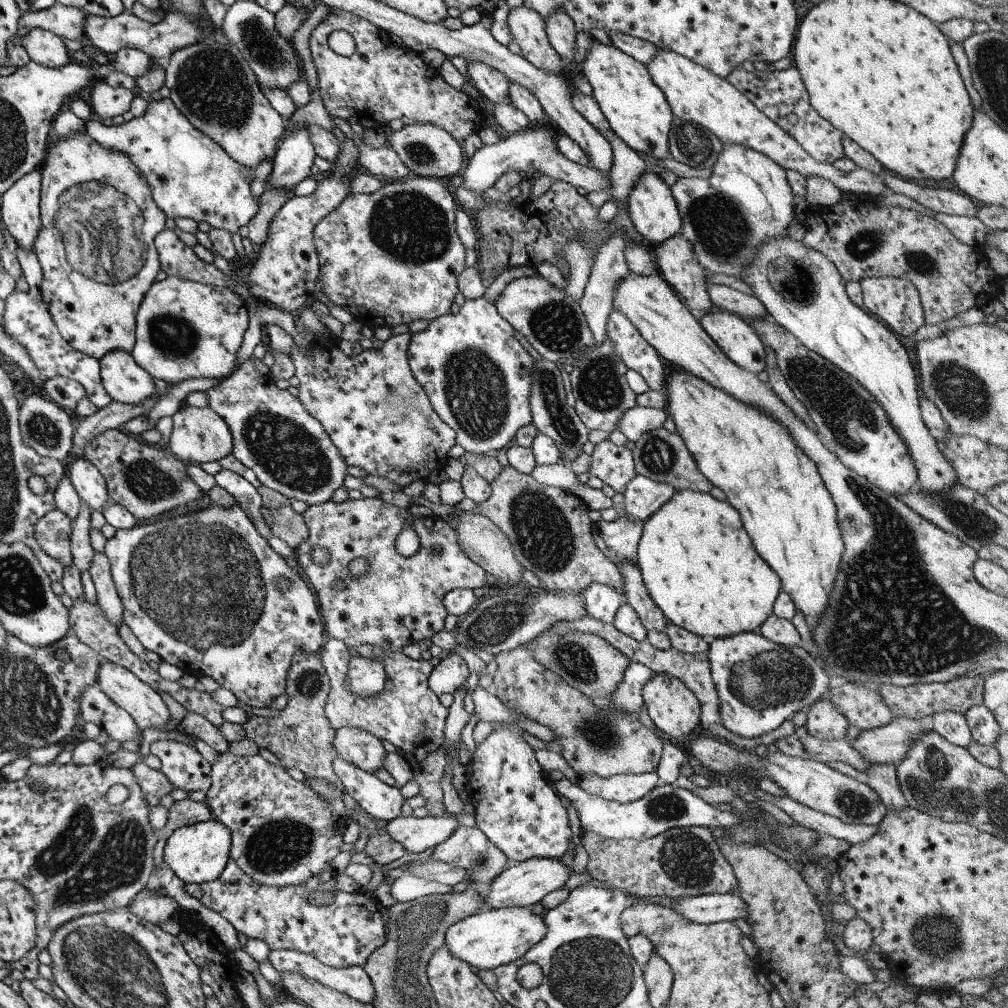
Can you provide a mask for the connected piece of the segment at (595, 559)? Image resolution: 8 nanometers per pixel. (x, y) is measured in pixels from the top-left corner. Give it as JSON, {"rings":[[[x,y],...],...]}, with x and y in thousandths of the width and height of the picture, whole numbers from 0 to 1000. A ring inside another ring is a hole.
{"rings":[[[508,462],[498,463],[487,482],[486,494],[474,500],[473,504],[468,506],[468,510],[478,510],[494,522],[494,525],[508,538],[512,556],[521,565],[532,569],[536,577],[541,577],[541,584],[552,589],[562,587],[567,591],[577,589],[587,579],[599,579],[611,585],[618,585],[617,569],[610,557],[601,554],[591,542],[589,538],[591,525],[584,514],[585,505],[573,492],[547,481],[534,480],[527,471],[513,468]]]}

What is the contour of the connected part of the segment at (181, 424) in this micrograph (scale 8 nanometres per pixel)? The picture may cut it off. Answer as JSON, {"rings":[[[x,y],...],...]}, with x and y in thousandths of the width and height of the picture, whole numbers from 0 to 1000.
{"rings":[[[185,401],[172,413],[173,426],[165,444],[185,461],[217,457],[231,450],[231,434],[220,415],[210,405],[192,405]]]}

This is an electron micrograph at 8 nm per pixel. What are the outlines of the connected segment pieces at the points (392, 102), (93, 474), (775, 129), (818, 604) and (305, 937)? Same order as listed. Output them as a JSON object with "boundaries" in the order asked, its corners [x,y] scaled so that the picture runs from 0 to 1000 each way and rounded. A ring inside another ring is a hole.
{"boundaries":[[[[327,10],[310,31],[308,51],[315,68],[317,94],[327,117],[336,116],[347,124],[354,122],[361,130],[381,126],[391,118],[397,118],[401,124],[428,122],[448,133],[456,145],[460,145],[464,135],[477,125],[476,110],[461,91],[440,81],[435,68],[422,58],[392,46],[369,22],[353,14]],[[331,30],[346,32],[352,41],[352,50],[347,57],[337,56],[325,46],[325,36]]],[[[84,453],[75,454],[66,462],[69,478],[75,490],[79,492],[80,498],[85,498],[91,507],[101,508],[109,495],[105,478],[97,468],[97,464],[91,458],[87,458]]],[[[655,49],[647,62],[640,64],[645,71],[645,77],[660,94],[661,100],[669,113],[681,121],[703,128],[716,143],[724,145],[740,145],[750,151],[756,151],[766,161],[770,161],[778,169],[794,171],[800,179],[804,175],[813,175],[823,179],[835,192],[859,192],[868,196],[873,192],[881,192],[877,179],[869,172],[850,167],[846,171],[837,172],[830,169],[826,163],[808,159],[786,135],[775,129],[766,118],[757,113],[736,91],[733,91],[720,78],[706,73],[696,65],[683,60],[667,50]]],[[[666,368],[665,375],[661,378],[661,394],[662,394],[662,412],[667,415],[667,419],[671,422],[672,431],[680,438],[681,443],[685,446],[690,461],[696,471],[708,482],[712,483],[720,491],[721,498],[734,510],[736,518],[738,518],[738,524],[742,526],[742,532],[746,534],[748,538],[747,542],[750,544],[750,548],[756,552],[756,556],[770,567],[770,571],[774,573],[775,585],[778,585],[790,605],[794,606],[802,621],[807,622],[808,619],[813,617],[819,601],[821,601],[821,595],[823,595],[823,589],[825,589],[825,583],[829,579],[829,571],[833,567],[833,558],[835,558],[835,550],[837,550],[837,536],[835,536],[835,528],[833,528],[833,522],[831,522],[829,502],[823,492],[823,488],[817,482],[815,474],[810,464],[810,460],[794,446],[793,442],[788,440],[786,433],[782,431],[780,423],[776,419],[772,419],[766,411],[750,405],[750,403],[742,403],[742,401],[736,401],[734,397],[730,397],[728,393],[718,390],[718,387],[712,387],[708,383],[702,382],[702,379],[683,371],[683,369],[669,369]]],[[[226,851],[222,865],[215,873],[198,878],[202,885],[198,894],[204,901],[222,910],[235,926],[240,925],[246,932],[264,935],[269,943],[290,942],[308,946],[316,954],[330,960],[360,960],[365,948],[383,935],[384,923],[377,898],[365,885],[356,883],[344,887],[334,883],[333,877],[332,867],[326,863],[310,869],[296,879],[256,877],[242,863],[238,863],[230,851]],[[312,881],[332,883],[331,895],[325,899],[306,897],[304,889]]]]}

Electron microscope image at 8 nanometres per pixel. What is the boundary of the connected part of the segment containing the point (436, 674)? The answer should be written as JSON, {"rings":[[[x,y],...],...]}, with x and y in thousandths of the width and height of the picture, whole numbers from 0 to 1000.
{"rings":[[[453,647],[447,648],[431,662],[425,673],[427,685],[435,691],[438,688],[449,689],[466,671],[464,661],[458,651]]]}

